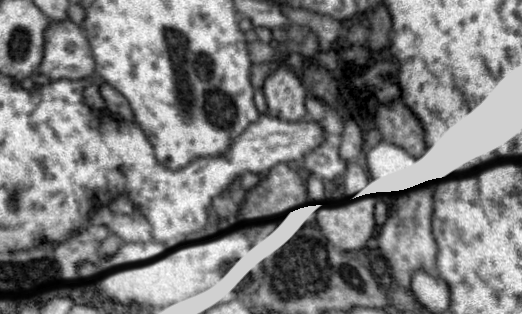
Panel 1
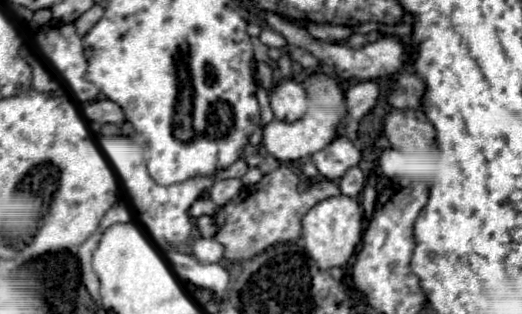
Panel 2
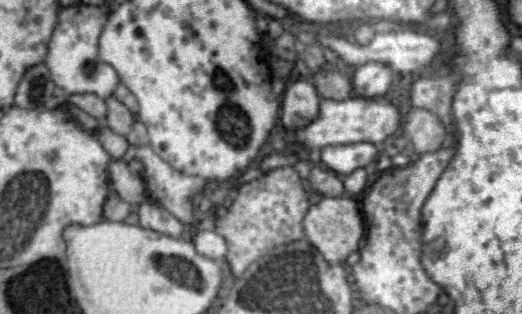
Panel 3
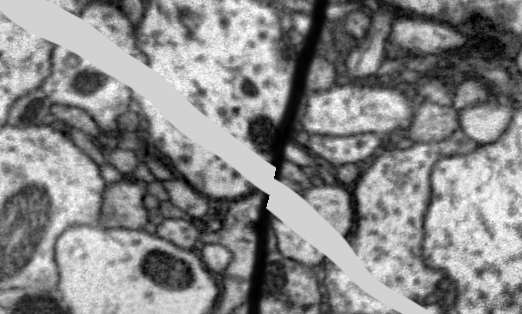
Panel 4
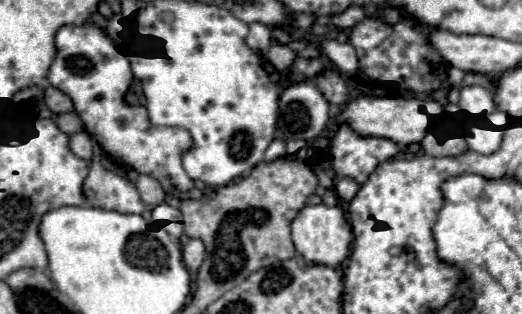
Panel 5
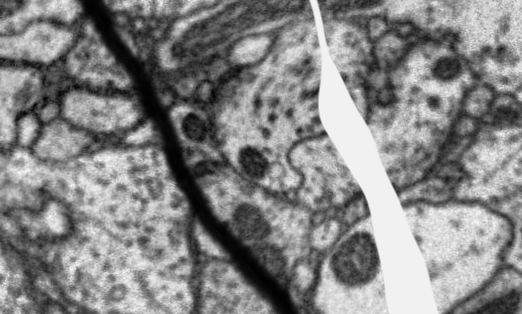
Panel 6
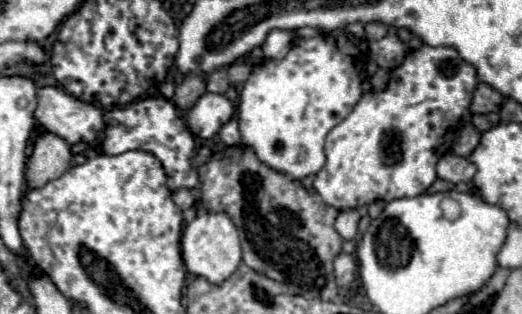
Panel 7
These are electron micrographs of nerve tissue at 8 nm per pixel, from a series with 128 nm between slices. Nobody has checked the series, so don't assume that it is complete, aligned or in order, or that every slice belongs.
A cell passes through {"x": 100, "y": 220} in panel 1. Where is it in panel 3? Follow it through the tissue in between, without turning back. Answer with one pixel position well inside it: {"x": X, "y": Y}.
{"x": 155, "y": 217}

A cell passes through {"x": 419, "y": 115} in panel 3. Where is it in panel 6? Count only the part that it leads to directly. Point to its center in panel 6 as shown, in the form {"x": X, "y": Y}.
{"x": 57, "y": 142}

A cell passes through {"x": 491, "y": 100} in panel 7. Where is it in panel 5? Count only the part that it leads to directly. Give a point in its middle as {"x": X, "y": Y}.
{"x": 58, "y": 103}

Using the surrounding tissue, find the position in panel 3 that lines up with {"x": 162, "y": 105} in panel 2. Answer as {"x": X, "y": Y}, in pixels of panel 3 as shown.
{"x": 169, "y": 100}

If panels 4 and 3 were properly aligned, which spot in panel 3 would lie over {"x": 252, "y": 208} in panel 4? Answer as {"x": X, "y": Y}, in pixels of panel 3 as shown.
{"x": 239, "y": 193}

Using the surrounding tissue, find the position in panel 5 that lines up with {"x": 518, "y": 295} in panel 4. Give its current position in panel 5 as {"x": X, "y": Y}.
{"x": 521, "y": 303}

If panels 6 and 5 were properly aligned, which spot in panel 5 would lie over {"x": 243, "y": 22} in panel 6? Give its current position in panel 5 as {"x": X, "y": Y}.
{"x": 257, "y": 13}

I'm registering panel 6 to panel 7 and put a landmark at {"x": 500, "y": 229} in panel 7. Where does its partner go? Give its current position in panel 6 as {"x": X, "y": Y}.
{"x": 512, "y": 230}

